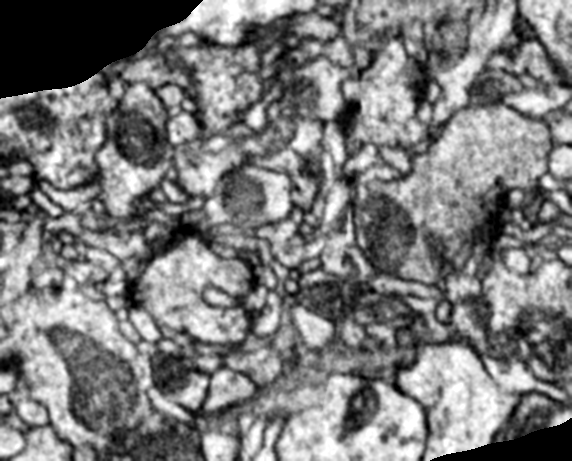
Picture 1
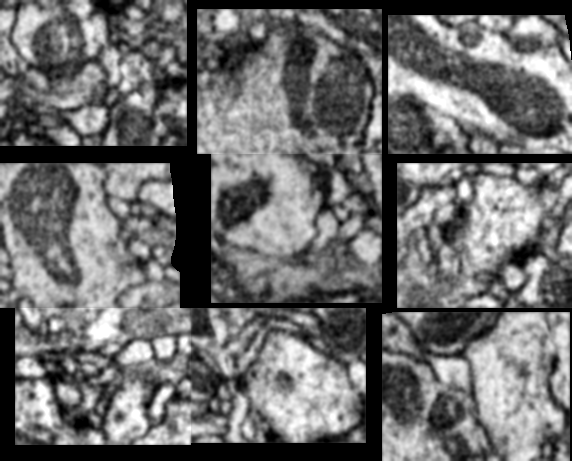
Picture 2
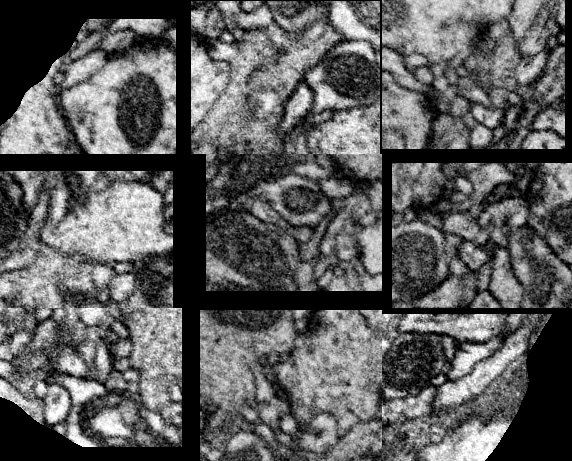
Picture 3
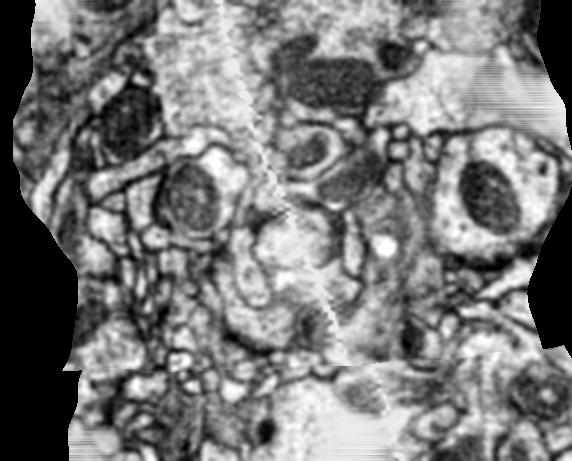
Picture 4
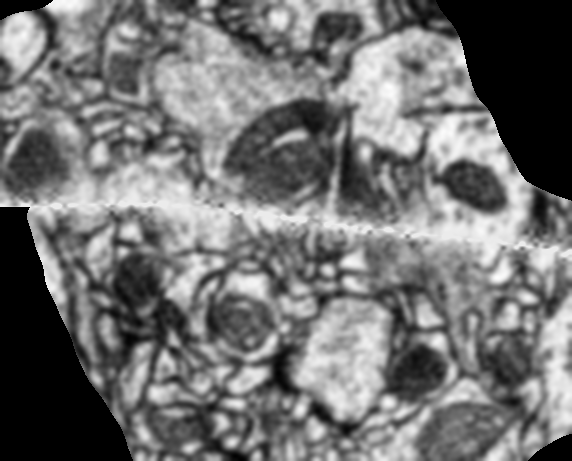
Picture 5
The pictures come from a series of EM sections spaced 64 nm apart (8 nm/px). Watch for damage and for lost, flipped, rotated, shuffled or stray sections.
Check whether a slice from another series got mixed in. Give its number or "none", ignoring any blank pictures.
none

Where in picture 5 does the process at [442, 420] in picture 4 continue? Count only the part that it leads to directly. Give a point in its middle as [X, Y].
[533, 441]

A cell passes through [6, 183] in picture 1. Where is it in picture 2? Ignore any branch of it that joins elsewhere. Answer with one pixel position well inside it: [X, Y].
[68, 396]

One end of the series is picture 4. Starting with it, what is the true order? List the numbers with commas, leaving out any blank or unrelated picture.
4, 3, 5, 2, 1

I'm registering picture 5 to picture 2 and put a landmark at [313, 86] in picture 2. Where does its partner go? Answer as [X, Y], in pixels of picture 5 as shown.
[279, 141]

